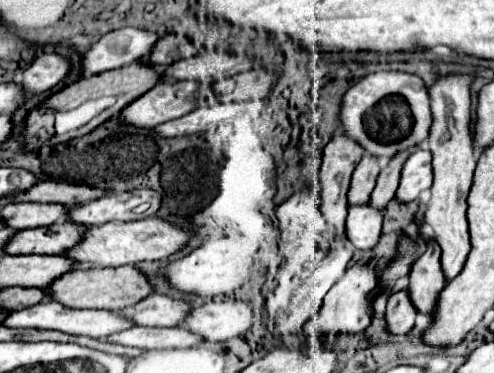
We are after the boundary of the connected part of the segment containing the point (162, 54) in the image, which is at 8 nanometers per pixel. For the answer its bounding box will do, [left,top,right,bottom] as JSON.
[139,33,197,69]

